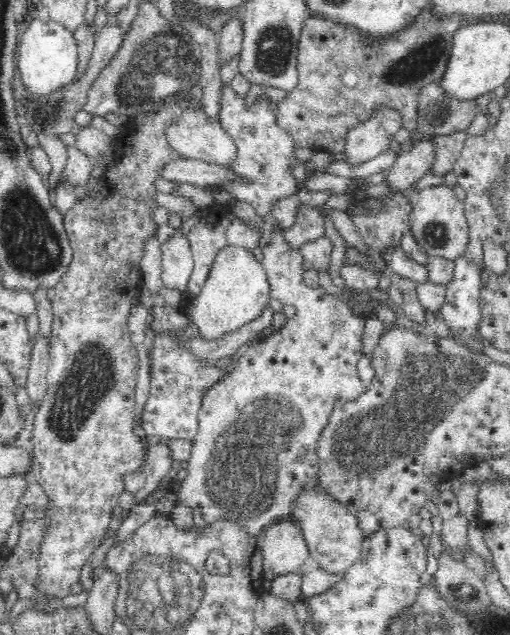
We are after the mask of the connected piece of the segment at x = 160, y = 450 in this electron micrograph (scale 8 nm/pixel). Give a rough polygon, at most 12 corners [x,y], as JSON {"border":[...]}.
{"border":[[165,440],[146,446],[140,473],[145,485],[135,494],[144,503],[162,491],[172,469],[171,446]]}

